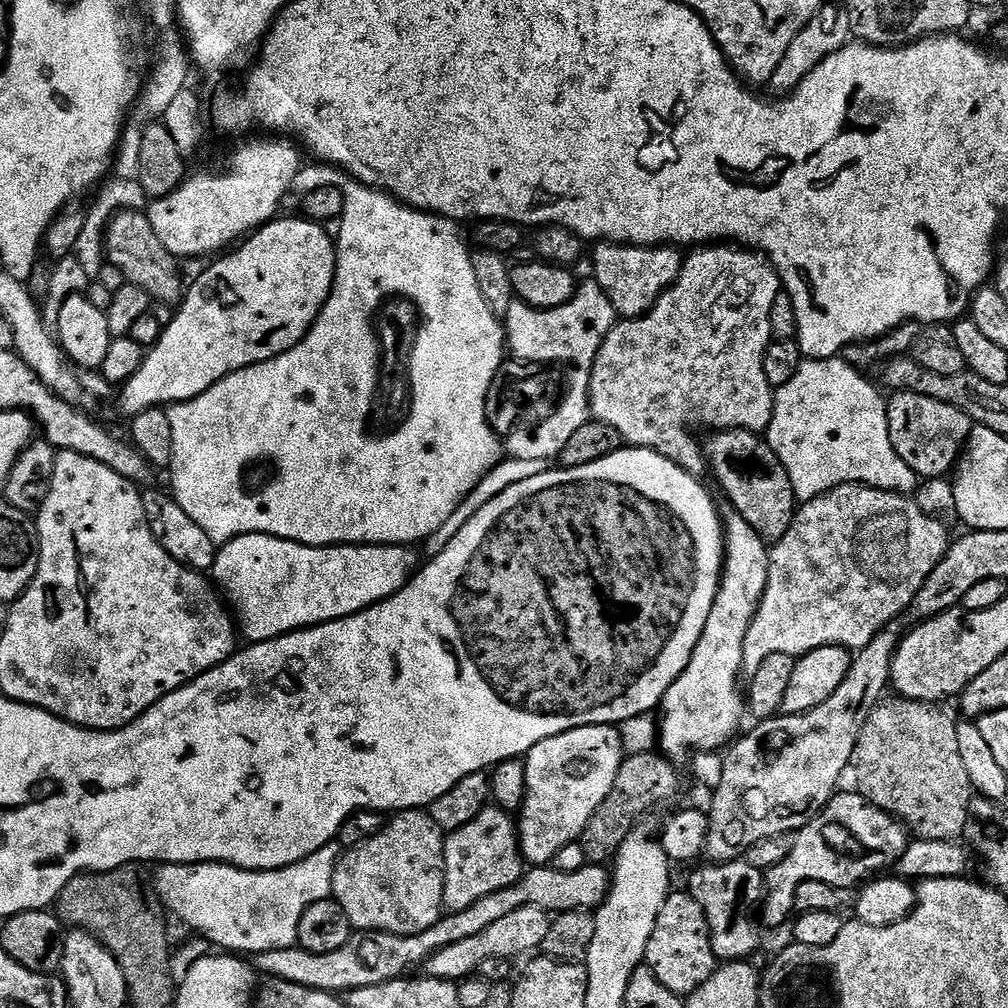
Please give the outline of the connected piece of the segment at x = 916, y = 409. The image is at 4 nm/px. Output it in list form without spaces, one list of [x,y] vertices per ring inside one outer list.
[[[896,390],[891,393],[888,400],[890,442],[894,446],[894,450],[898,450],[898,458],[902,458],[902,462],[906,462],[906,466],[910,466],[910,470],[914,470],[917,477],[924,480],[947,477],[955,469],[973,427],[972,419],[966,414],[962,414],[962,410],[958,410],[946,402],[938,402],[938,398],[926,398],[922,394]]]

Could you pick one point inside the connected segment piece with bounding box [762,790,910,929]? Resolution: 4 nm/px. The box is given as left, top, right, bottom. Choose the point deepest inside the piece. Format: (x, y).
(850, 839)

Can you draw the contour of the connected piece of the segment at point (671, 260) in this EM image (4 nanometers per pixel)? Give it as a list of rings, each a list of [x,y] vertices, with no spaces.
[[[600,242],[592,252],[591,275],[606,290],[617,317],[639,318],[645,316],[667,288],[675,284],[684,265],[684,256],[676,246],[637,248],[626,244]]]

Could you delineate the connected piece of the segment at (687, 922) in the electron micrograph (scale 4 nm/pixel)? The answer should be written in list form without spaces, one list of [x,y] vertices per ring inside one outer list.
[[[669,891],[666,902],[658,914],[658,922],[654,922],[654,934],[650,934],[650,942],[644,955],[646,966],[653,976],[674,994],[681,998],[691,996],[702,982],[712,977],[718,967],[718,961],[712,949],[710,930],[706,922],[706,914],[698,902],[687,891]]]

